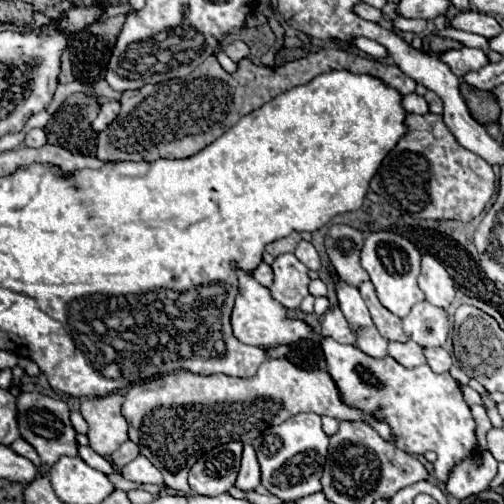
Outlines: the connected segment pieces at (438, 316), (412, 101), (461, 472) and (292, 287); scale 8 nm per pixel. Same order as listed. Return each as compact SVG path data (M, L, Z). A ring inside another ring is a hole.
M418 302L412 306L410 314L402 320L404 332L424 348L442 346L448 338L450 322L442 308L432 306L430 302Z
M416 92L402 96L402 108L404 108L406 112L414 112L414 114L426 114L426 112L428 112L426 100L424 100L422 96L418 96Z
M482 450L472 460L458 462L454 466L446 482L446 490L450 496L458 500L468 498L472 494L480 494L482 490L488 490L488 484L492 482L496 472L498 472L498 460L488 450Z
M282 254L274 260L272 270L276 276L270 286L272 296L288 310L298 308L302 298L308 294L308 268L294 254Z

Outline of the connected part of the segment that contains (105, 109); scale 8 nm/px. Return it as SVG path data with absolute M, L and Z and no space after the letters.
M116 100L104 102L104 104L102 104L102 110L100 110L100 114L98 114L98 118L92 122L92 128L94 128L96 132L102 132L102 130L118 116L118 112L120 112L120 102L116 102Z

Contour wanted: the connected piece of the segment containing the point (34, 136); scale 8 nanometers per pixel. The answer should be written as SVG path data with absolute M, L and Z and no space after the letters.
M42 128L30 130L30 132L26 134L26 138L24 138L24 144L30 146L30 148L40 148L40 146L44 146L44 144L46 144L46 134L44 134L44 130L42 130Z

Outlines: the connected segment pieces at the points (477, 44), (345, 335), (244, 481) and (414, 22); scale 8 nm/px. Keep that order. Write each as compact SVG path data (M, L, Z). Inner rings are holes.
M444 28L438 32L440 36L448 36L448 38L454 38L458 40L460 44L464 46L470 46L470 48L488 48L486 44L486 38L484 36L478 36L478 34L472 34L472 32L464 32L464 30L456 30L456 28Z
M332 306L324 318L322 318L322 334L334 338L336 342L342 344L354 344L354 332L350 330L342 310L338 306Z
M244 444L244 454L242 454L242 466L238 472L238 480L236 486L244 492L254 490L260 484L260 466L256 460L256 452L252 448L252 444Z
M398 17L393 22L393 28L402 32L420 34L426 28L426 20Z

